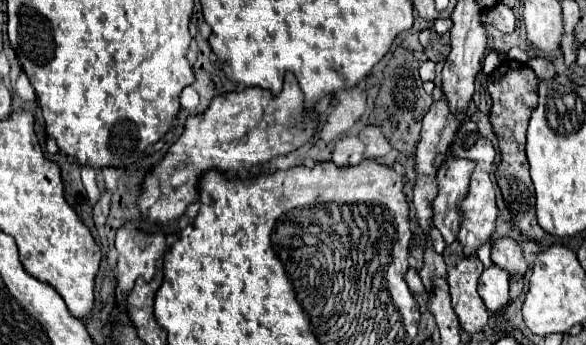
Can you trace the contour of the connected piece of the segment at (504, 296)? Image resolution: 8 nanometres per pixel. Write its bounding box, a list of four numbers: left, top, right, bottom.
[479,265,509,313]

